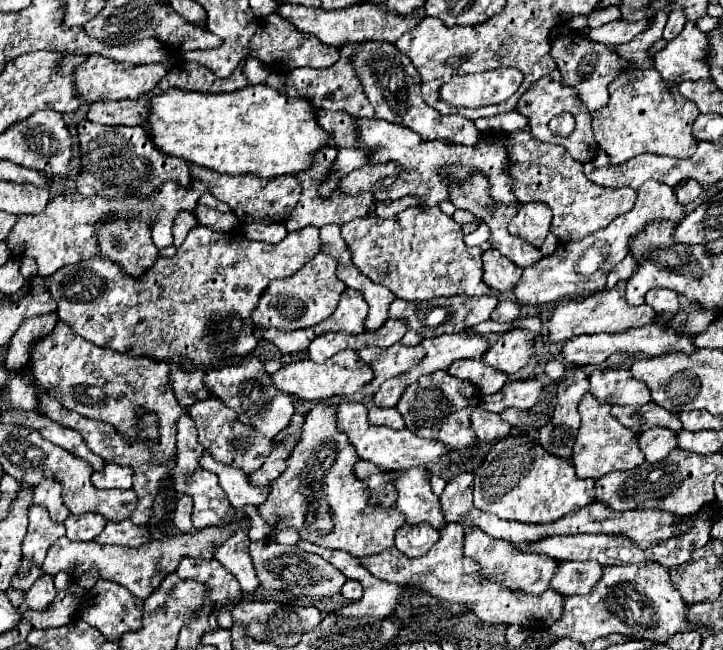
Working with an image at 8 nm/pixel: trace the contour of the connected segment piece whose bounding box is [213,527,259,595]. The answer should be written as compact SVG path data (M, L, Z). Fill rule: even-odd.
M239 527L225 543L221 543L217 547L213 557L237 577L241 591L245 595L251 595L259 587L259 581L255 577L255 569L251 565L249 553L247 553L247 545L249 545L247 529Z

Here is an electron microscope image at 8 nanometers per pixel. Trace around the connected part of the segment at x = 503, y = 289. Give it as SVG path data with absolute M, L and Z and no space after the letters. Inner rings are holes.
M495 249L483 251L483 281L499 293L513 293L523 269L511 265L507 257L499 255Z

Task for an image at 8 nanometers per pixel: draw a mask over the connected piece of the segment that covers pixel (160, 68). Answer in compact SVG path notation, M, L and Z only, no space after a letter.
M91 55L85 65L81 65L79 71L75 71L75 85L77 91L83 99L89 103L95 101L117 101L117 99L131 99L139 97L143 93L149 93L155 89L155 85L165 77L169 65L165 63L149 63L149 65L125 65L125 63L115 63L113 59L101 57L101 55Z

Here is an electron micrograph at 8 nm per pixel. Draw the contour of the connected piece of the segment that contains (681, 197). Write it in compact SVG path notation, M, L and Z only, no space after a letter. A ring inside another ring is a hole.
M681 181L675 187L675 193L677 193L679 205L691 205L695 199L701 197L703 189L701 189L701 185L697 181Z

